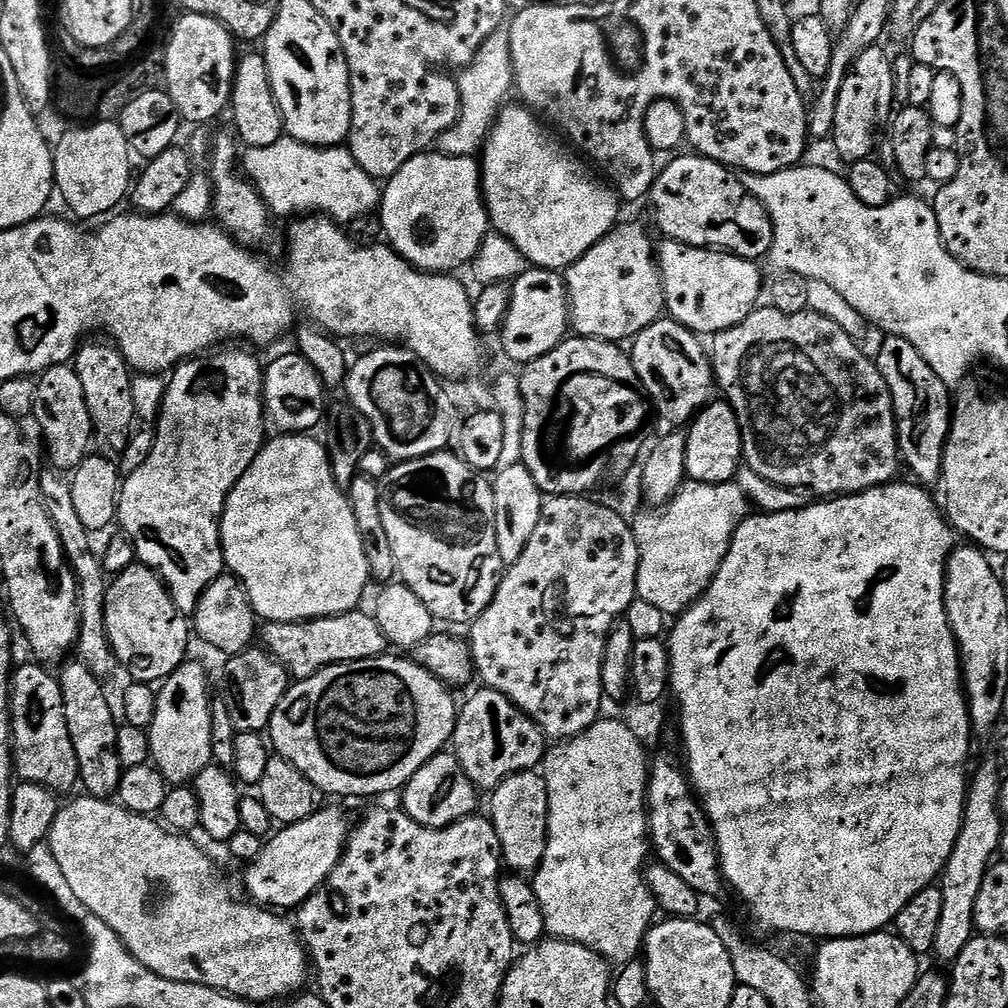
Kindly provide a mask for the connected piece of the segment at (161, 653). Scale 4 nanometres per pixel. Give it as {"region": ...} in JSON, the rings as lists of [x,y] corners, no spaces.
{"region":[[[132,564],[122,570],[104,595],[104,613],[108,642],[119,667],[132,675],[133,681],[155,685],[163,682],[185,663],[188,652],[190,620],[172,601],[164,581],[144,564]]]}

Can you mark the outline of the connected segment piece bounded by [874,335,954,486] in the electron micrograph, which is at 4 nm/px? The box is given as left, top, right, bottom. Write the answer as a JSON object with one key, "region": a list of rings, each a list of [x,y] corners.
{"region":[[[885,335],[884,341],[880,344],[880,349],[874,352],[874,359],[876,361],[876,368],[882,374],[882,378],[886,382],[886,386],[892,395],[894,402],[894,410],[896,411],[896,441],[900,443],[900,459],[906,468],[913,472],[915,479],[924,486],[936,486],[940,482],[940,473],[944,470],[944,447],[948,444],[948,432],[952,428],[952,417],[954,415],[954,400],[948,397],[950,392],[949,385],[942,382],[942,378],[938,378],[938,374],[934,374],[934,370],[930,370],[930,366],[926,362],[926,358],[922,358],[922,354],[918,354],[918,350],[914,350],[914,346],[910,346],[910,342],[906,342],[906,338],[898,338],[897,336]]]}

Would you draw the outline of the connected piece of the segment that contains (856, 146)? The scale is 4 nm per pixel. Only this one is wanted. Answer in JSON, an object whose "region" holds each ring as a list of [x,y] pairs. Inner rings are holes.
{"region":[[[877,46],[866,50],[854,62],[848,71],[846,82],[842,82],[842,90],[838,94],[838,106],[834,110],[834,126],[830,144],[847,162],[867,160],[877,151],[876,135],[880,127],[887,125],[894,115],[892,103],[896,100],[896,72],[892,69],[892,60]]]}

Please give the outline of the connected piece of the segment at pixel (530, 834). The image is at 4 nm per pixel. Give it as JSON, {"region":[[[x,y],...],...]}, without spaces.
{"region":[[[539,771],[519,772],[510,778],[506,778],[496,788],[491,789],[492,812],[490,819],[494,830],[498,830],[498,842],[500,854],[505,865],[508,864],[513,873],[532,874],[542,862],[546,854],[546,842],[548,841],[548,791],[543,775]]]}

